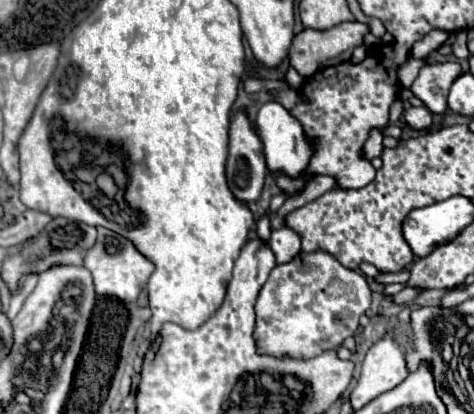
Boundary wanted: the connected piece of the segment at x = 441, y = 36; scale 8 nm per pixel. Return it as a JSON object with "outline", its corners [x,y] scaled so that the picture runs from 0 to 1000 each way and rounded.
{"outline":[[[914,70],[905,75],[901,85],[892,85],[871,114],[867,114],[867,138],[871,143],[897,143],[905,128],[914,128],[926,109],[935,109],[943,94],[951,89],[947,75],[935,75],[935,70]]]}

